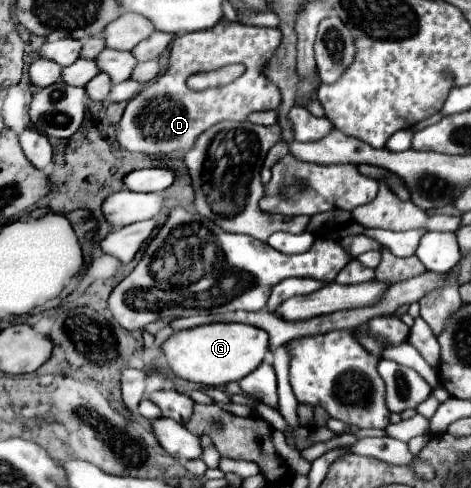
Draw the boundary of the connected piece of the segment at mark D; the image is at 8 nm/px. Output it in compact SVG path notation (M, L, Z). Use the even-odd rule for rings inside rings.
M221 20L217 22L217 26L209 28L209 30L199 30L199 32L189 32L183 36L177 36L171 44L169 50L169 64L167 70L157 76L149 88L143 86L139 94L135 94L125 112L123 118L119 122L119 132L117 132L117 142L121 148L129 150L129 152L141 152L141 154L151 154L151 156L169 156L173 152L187 152L195 146L197 138L209 130L211 126L223 122L223 120L245 120L247 114L257 112L257 110L275 110L281 102L281 94L277 90L277 86L273 86L267 78L261 76L261 68L265 66L265 62L273 56L275 48L281 42L281 32L277 28L261 28L261 26L247 26L241 22L231 22L231 20ZM229 64L243 64L247 70L233 80L227 86L219 86L219 88L207 88L201 92L191 90L185 80L191 74L203 72L203 70L219 70L223 66Z

